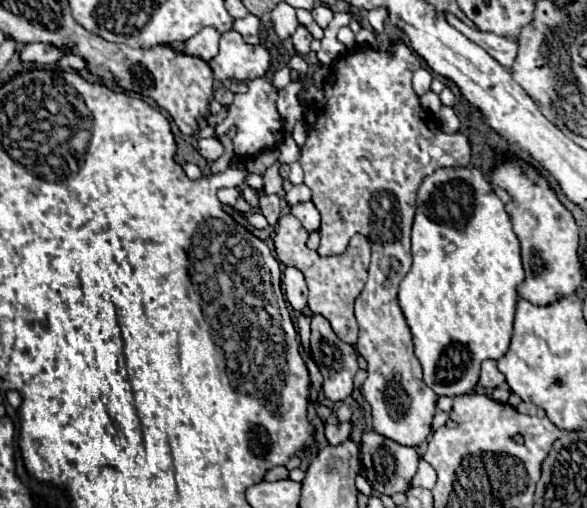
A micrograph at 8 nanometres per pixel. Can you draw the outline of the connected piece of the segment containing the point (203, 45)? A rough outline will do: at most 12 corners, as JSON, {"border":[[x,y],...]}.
{"border":[[205,27],[187,43],[187,53],[209,61],[219,51],[219,33]]}

